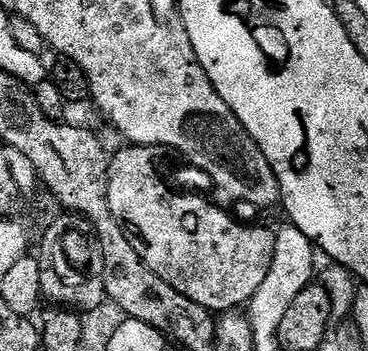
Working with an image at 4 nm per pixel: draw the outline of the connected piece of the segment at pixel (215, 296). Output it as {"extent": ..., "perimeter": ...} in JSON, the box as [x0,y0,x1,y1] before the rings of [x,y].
{"extent":[109,144,276,312],"perimeter":[[[132,144],[122,147],[109,160],[109,203],[131,248],[139,252],[141,262],[147,264],[155,276],[171,284],[171,288],[208,310],[233,312],[248,304],[255,292],[259,292],[259,284],[267,280],[275,256],[276,233],[265,226],[244,226],[227,211],[212,206],[197,194],[176,194],[161,175],[161,166],[157,163],[158,147]]]}

